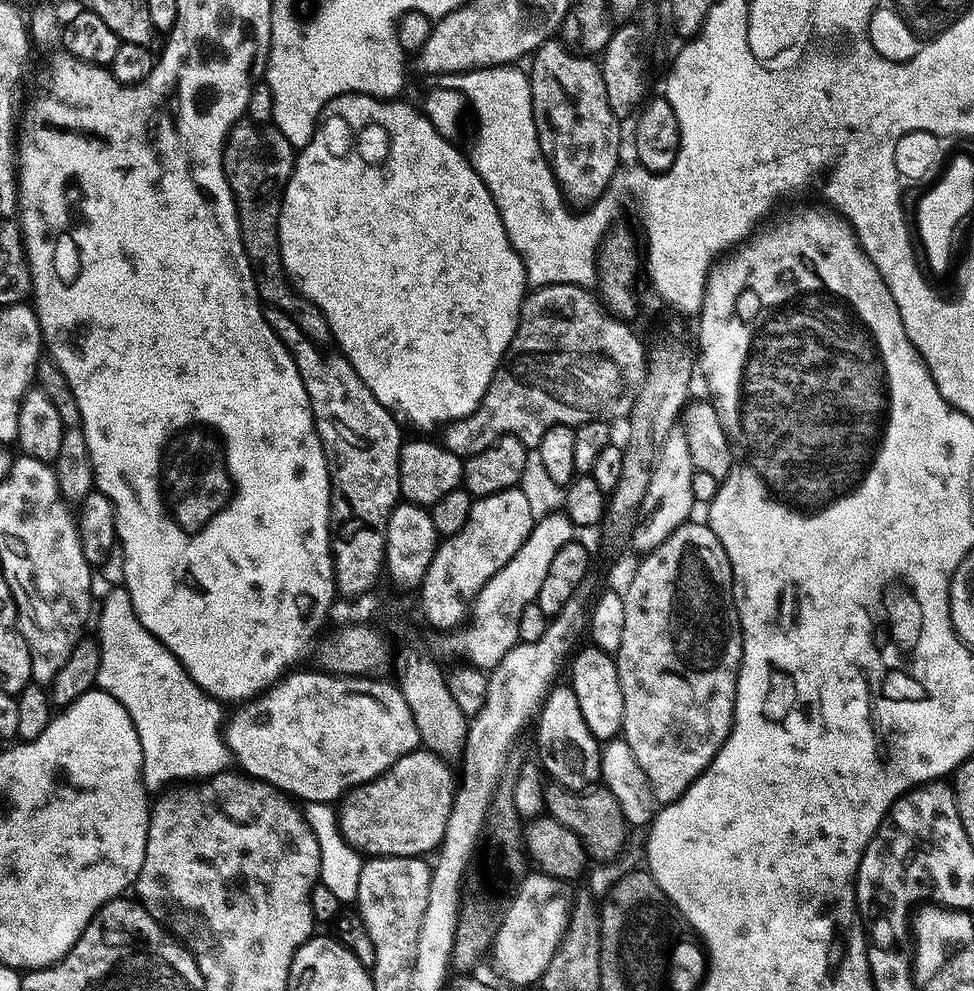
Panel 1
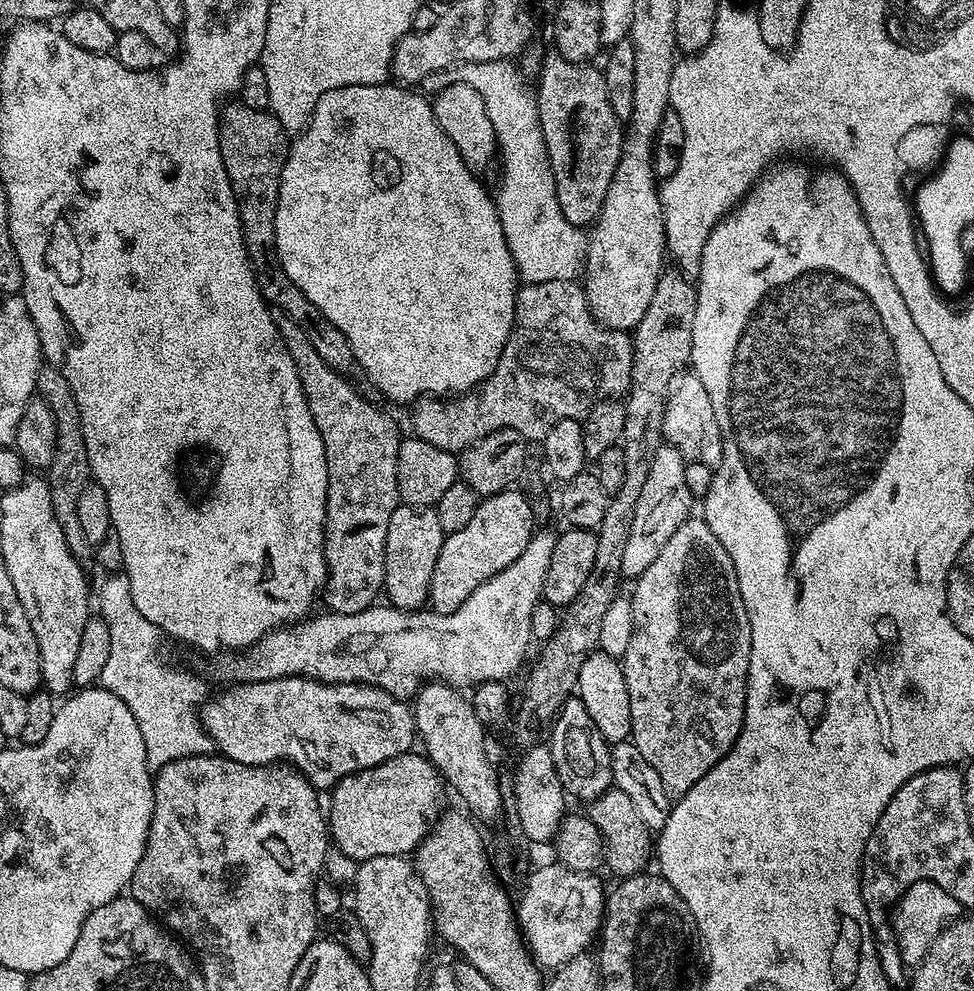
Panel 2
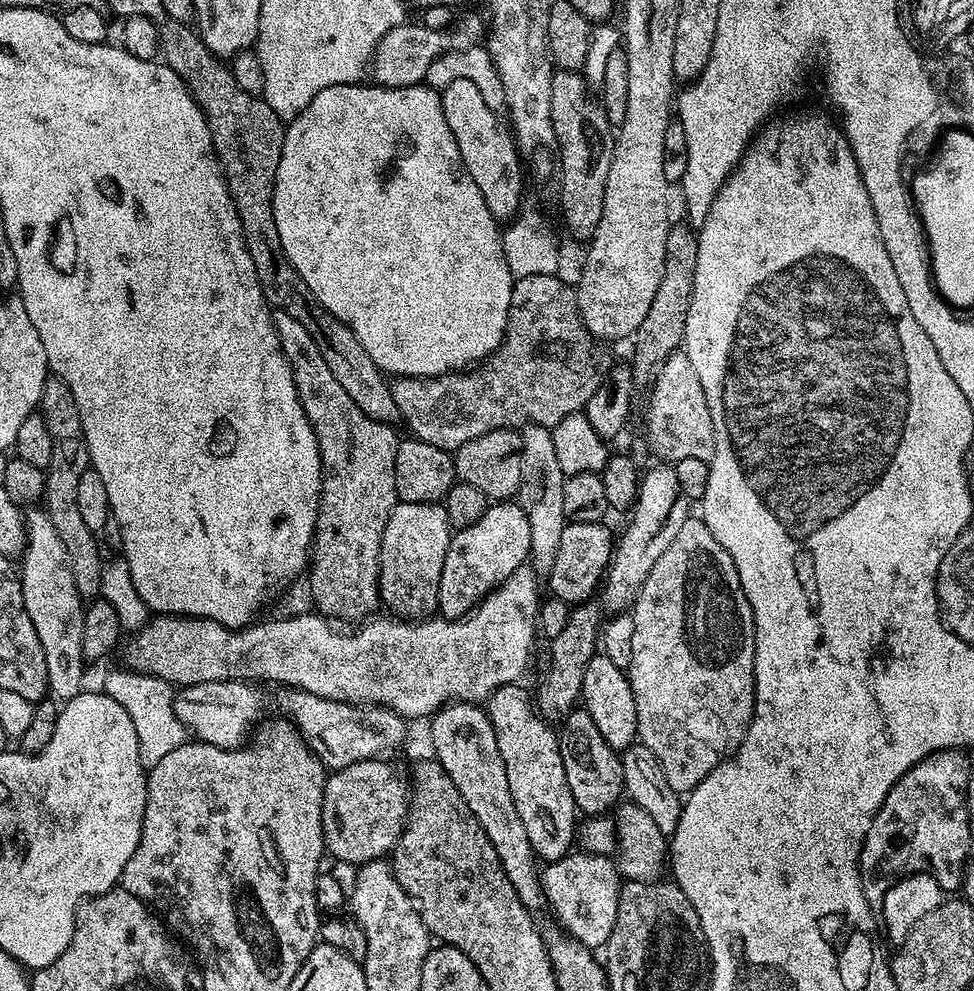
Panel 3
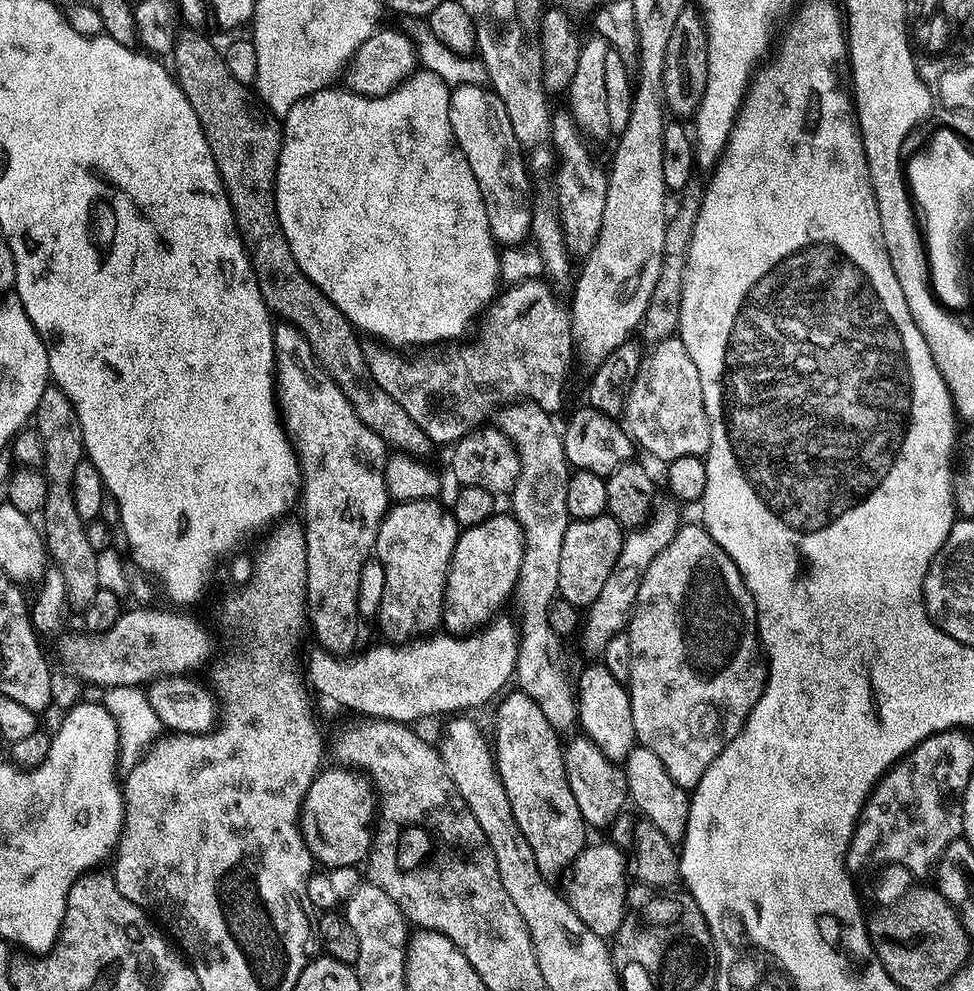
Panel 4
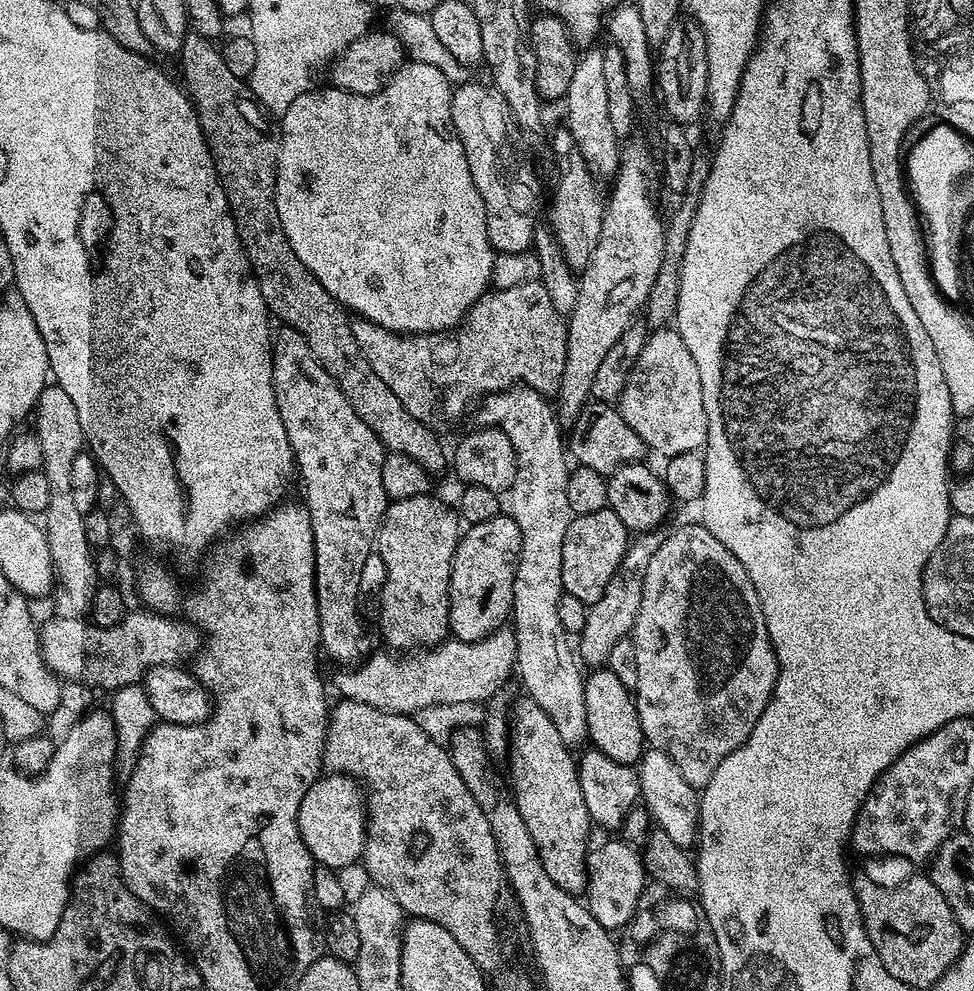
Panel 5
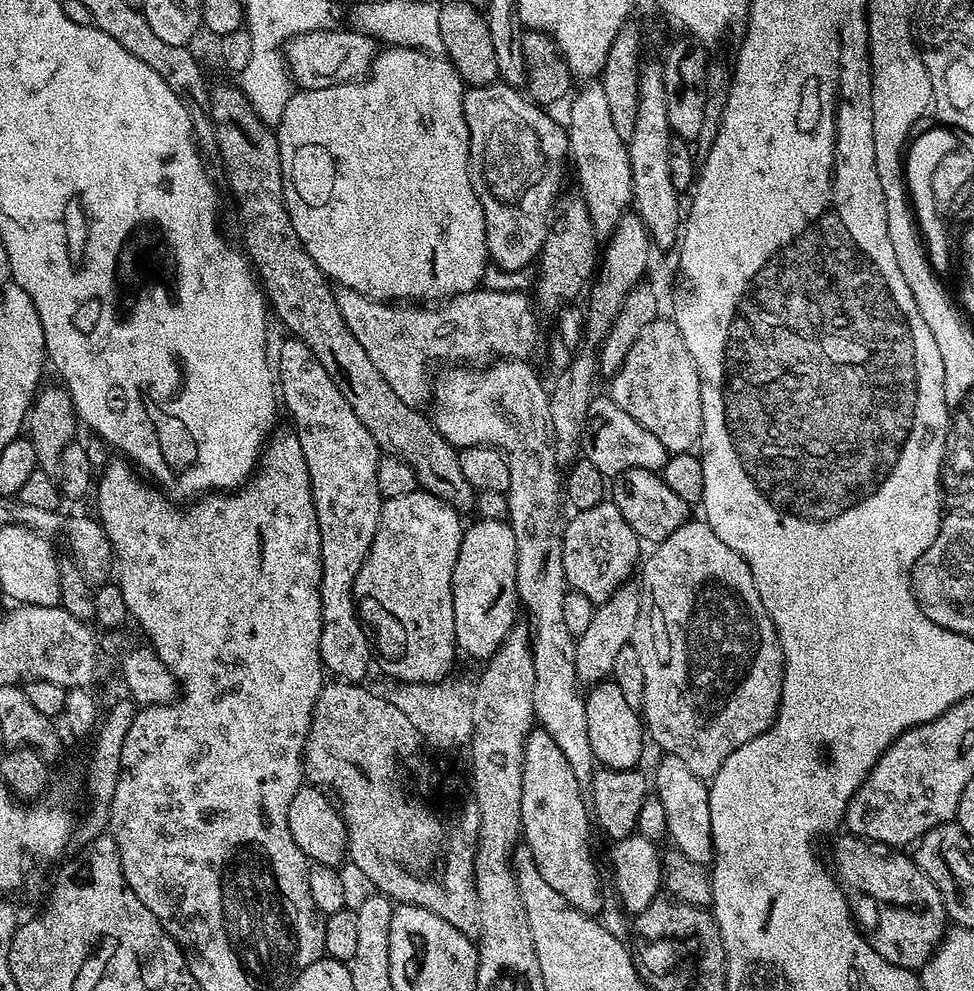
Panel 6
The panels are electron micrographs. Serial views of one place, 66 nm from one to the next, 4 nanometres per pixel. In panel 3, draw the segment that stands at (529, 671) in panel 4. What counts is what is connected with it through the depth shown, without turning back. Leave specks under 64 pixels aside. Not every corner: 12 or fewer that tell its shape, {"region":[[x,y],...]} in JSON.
{"region":[[542,424],[522,438],[520,509],[530,522],[530,567],[558,554],[562,466]]}

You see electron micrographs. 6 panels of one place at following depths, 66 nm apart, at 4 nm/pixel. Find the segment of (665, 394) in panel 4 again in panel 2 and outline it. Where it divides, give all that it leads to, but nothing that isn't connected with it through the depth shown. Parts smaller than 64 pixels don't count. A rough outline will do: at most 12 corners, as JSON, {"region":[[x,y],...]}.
{"region":[[691,370],[672,379],[660,427],[685,461],[715,469],[722,434]]}

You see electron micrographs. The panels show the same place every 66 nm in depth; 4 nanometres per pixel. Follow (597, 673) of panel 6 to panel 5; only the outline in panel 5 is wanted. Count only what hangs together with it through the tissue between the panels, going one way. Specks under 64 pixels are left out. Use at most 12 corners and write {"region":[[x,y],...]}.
{"region":[[661,533],[629,543],[602,598],[587,605],[578,656],[607,665],[636,625]]}

